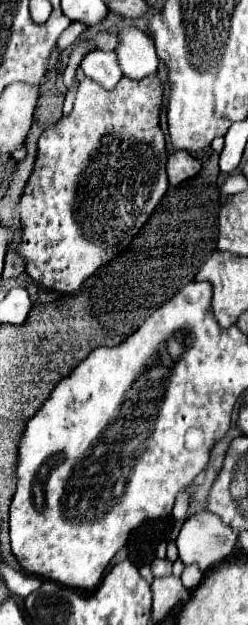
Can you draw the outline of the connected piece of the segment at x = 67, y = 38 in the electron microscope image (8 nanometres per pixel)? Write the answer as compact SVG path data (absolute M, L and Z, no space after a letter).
M72 22L72 24L62 32L62 36L58 38L58 48L60 48L60 50L66 50L66 48L72 46L72 44L82 36L82 32L86 32L86 30L88 30L86 24Z

